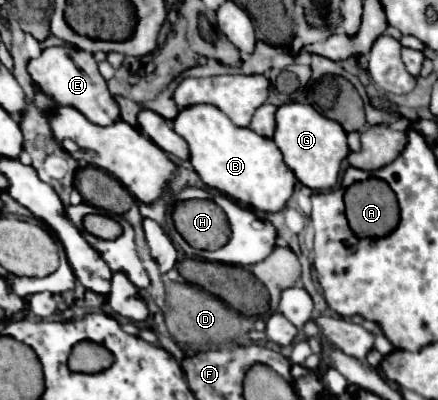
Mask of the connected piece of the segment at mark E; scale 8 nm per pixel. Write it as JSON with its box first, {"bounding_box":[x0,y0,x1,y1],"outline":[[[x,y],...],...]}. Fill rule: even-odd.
{"bounding_box":[27,46,119,126],"outline":[[[61,46],[45,48],[39,58],[29,60],[27,72],[29,72],[31,80],[35,82],[35,86],[39,90],[43,90],[47,96],[51,96],[57,106],[73,106],[87,120],[91,120],[93,124],[99,124],[99,126],[113,124],[119,118],[119,106],[117,106],[115,98],[109,94],[107,82],[99,74],[97,64],[91,54],[85,54],[83,50],[77,52],[75,48],[61,48]],[[73,58],[77,58],[78,65],[75,64]]]}

